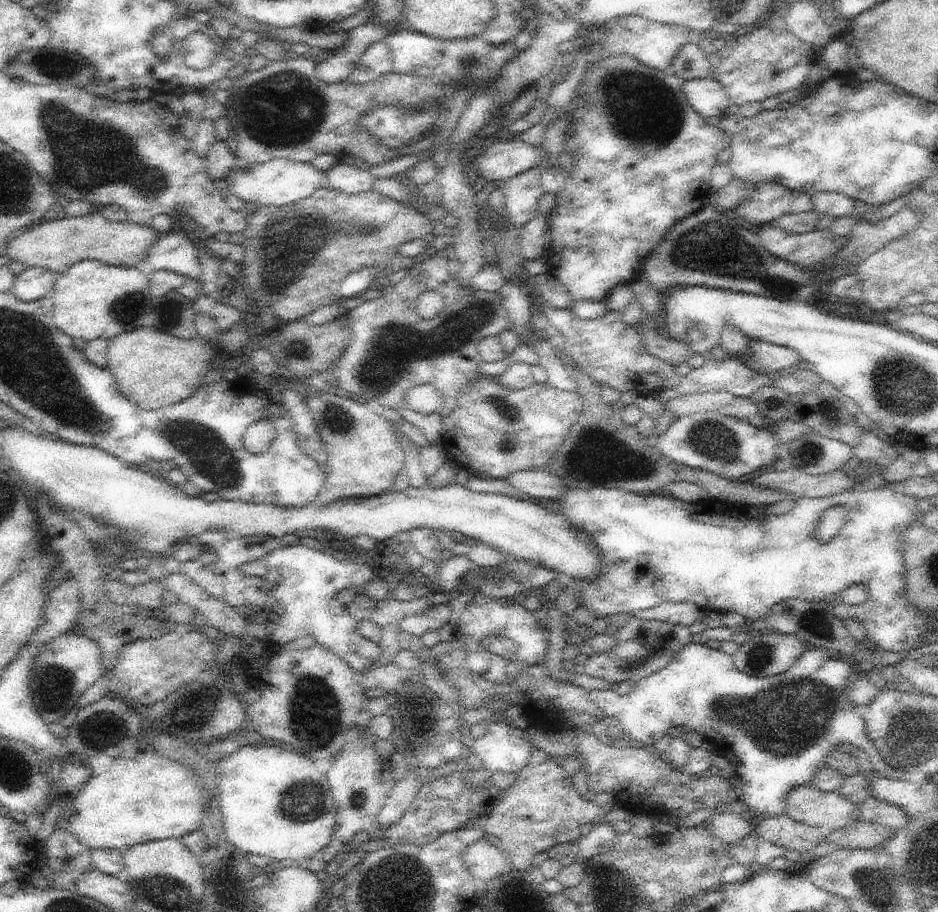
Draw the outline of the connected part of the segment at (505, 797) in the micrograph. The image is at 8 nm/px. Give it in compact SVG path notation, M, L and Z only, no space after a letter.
M534 747L528 764L517 774L516 782L503 791L499 804L481 823L484 834L497 838L514 865L514 871L522 874L532 868L536 854L546 852L556 844L576 843L582 825L600 823L607 811L595 801L584 800L564 767L556 764L543 749Z

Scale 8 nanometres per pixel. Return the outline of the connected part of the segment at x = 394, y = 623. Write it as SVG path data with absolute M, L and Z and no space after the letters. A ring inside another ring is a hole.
M359 591L347 606L358 623L362 620L372 620L381 628L383 637L380 648L384 656L377 661L376 665L382 667L392 663L396 654L402 649L396 634L402 629L403 620L410 615L421 617L423 614L428 614L436 603L438 603L437 600L427 598L400 601L391 596L389 599L377 601Z

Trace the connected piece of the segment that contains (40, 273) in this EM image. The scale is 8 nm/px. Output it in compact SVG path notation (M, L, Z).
M26 268L16 275L10 290L21 301L34 302L44 297L52 297L54 285L60 277L57 273L45 268Z

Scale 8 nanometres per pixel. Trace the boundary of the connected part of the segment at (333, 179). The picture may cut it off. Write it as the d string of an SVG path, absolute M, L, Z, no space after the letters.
M337 162L324 172L328 178L329 186L341 190L346 194L362 194L372 190L376 177L368 169L363 170L356 166L350 166Z

